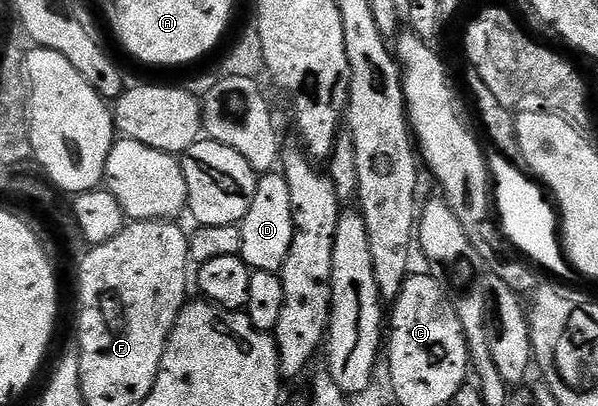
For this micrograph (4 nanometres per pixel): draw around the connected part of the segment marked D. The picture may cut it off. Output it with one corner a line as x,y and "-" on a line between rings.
282,172
264,173
256,180
255,194
249,203
249,211
239,225
241,243
238,255
252,271
278,273
283,268
283,261
289,255
293,243
293,215
289,203
289,183

